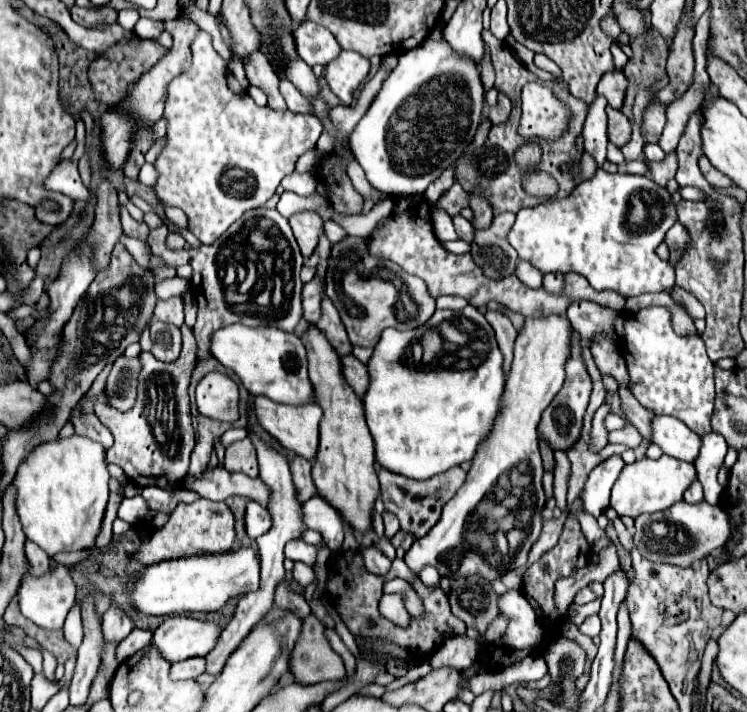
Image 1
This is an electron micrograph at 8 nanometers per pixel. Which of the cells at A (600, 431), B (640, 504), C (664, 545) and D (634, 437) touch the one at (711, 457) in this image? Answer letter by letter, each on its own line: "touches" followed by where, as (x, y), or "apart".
A: apart
B: touches (696, 470)
C: touches (709, 503)
D: apart

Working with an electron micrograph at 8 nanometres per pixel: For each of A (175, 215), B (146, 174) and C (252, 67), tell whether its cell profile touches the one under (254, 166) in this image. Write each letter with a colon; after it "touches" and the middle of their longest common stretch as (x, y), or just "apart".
A: touches (182, 210)
B: touches (157, 173)
C: touches (276, 109)

